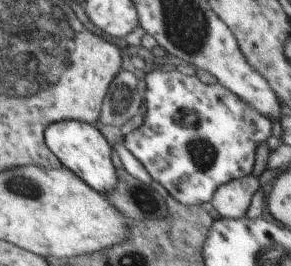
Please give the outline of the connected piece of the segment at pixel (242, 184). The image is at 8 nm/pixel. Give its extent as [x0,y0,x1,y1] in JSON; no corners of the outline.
[211,175,260,217]

